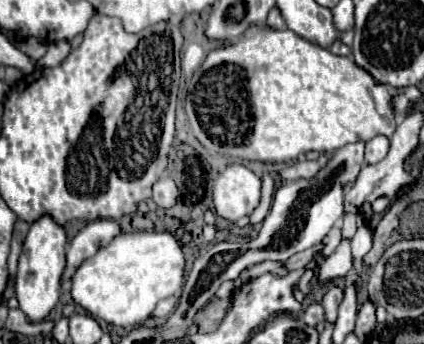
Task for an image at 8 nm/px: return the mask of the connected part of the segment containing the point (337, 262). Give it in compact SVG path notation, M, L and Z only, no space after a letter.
M343 239L339 243L339 247L335 249L333 255L329 255L327 259L323 259L317 267L317 285L321 289L325 289L327 285L333 283L333 279L341 279L347 275L347 271L351 269L353 257L351 257L351 241Z

